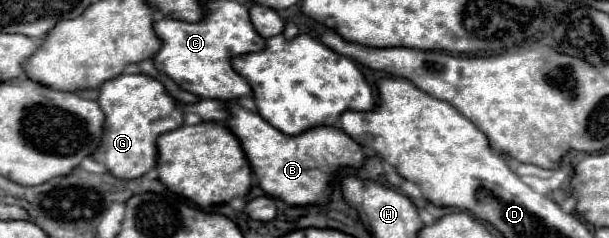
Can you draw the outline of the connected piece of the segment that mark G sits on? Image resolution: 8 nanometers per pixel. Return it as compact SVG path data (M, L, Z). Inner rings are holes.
M126 74L126 76L118 76L118 78L104 82L100 86L98 104L106 116L104 132L102 132L96 152L92 152L90 158L104 164L108 168L108 172L120 180L140 178L148 170L152 170L156 166L156 138L182 124L182 110L176 106L176 100L170 94L166 94L166 88L158 80L144 76L144 74Z

